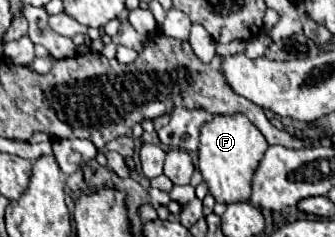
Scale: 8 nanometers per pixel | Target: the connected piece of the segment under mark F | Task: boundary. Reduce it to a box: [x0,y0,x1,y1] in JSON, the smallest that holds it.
[199,115,267,203]

